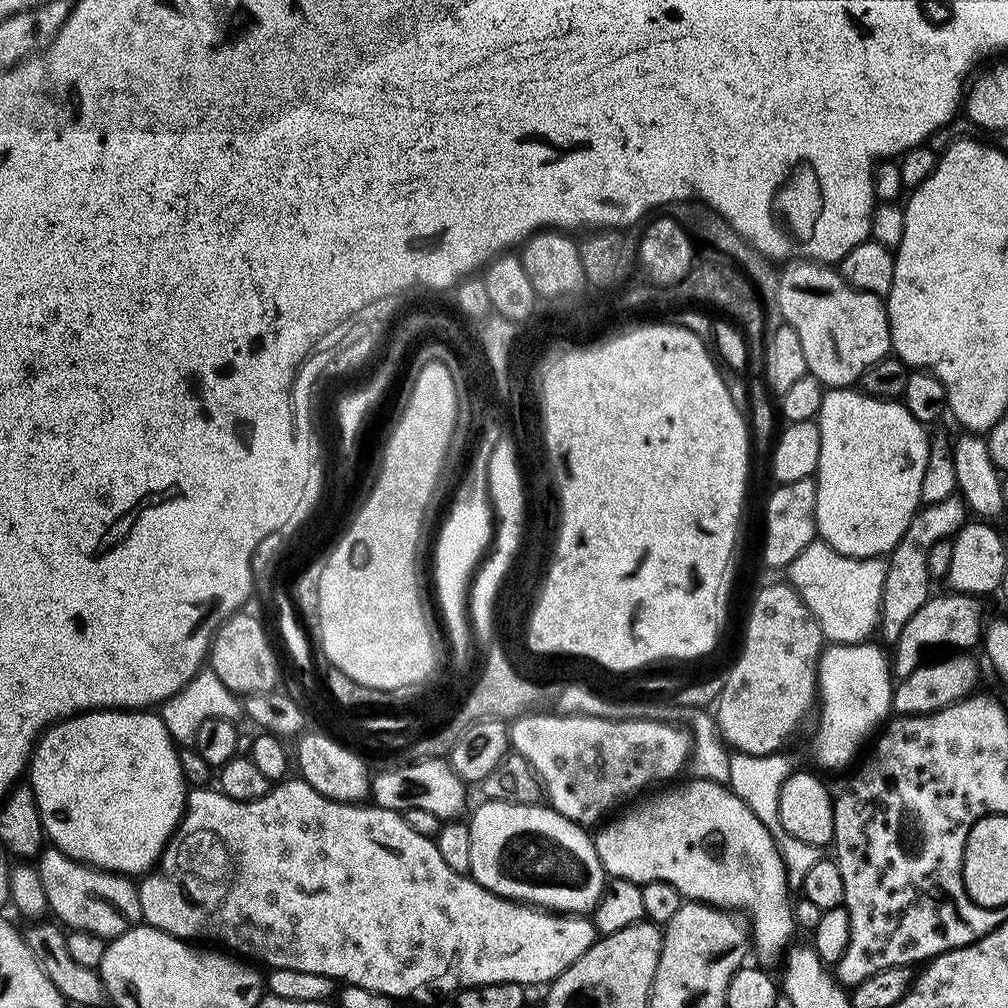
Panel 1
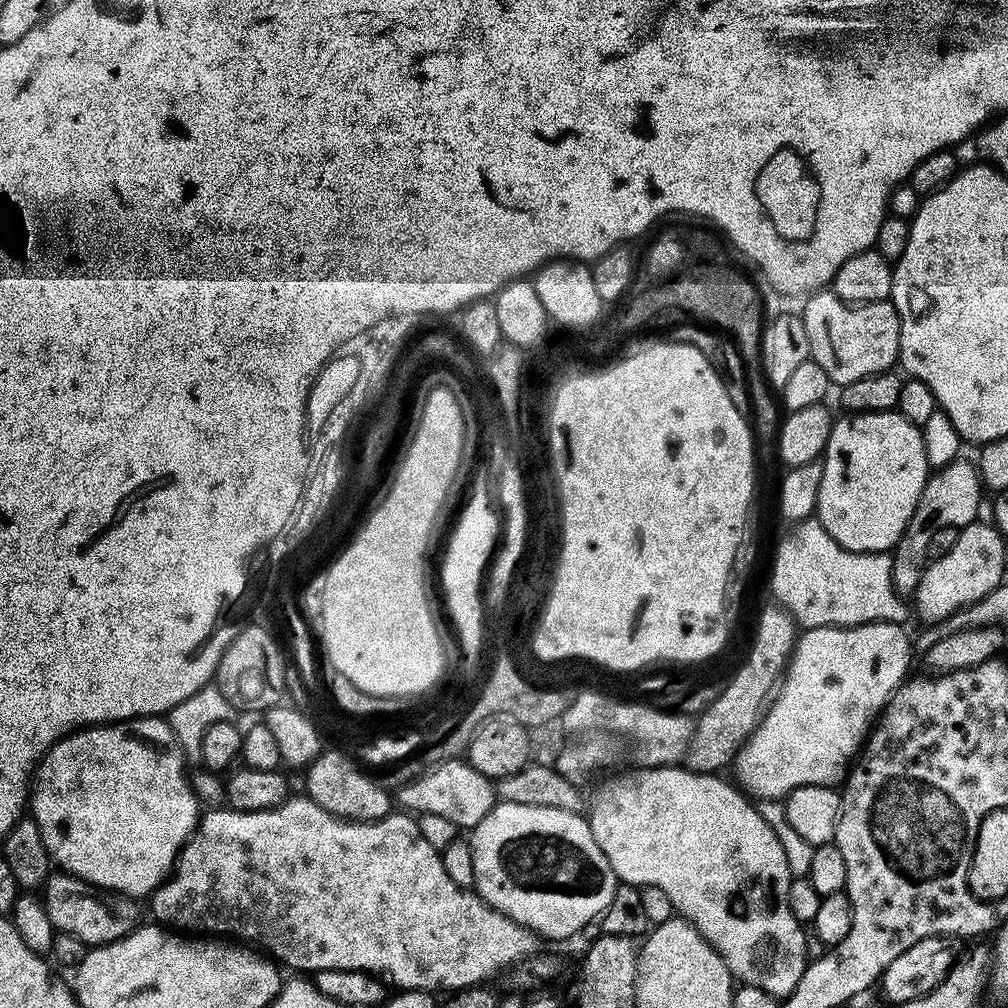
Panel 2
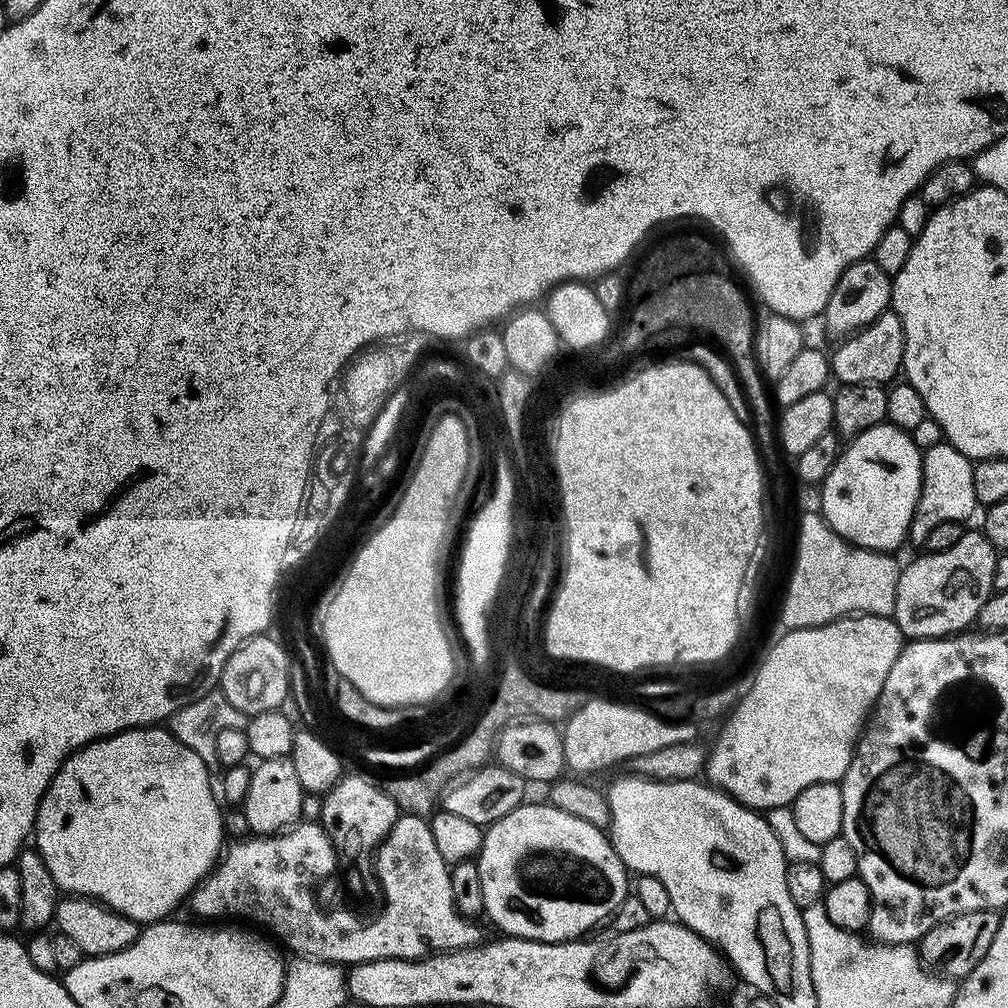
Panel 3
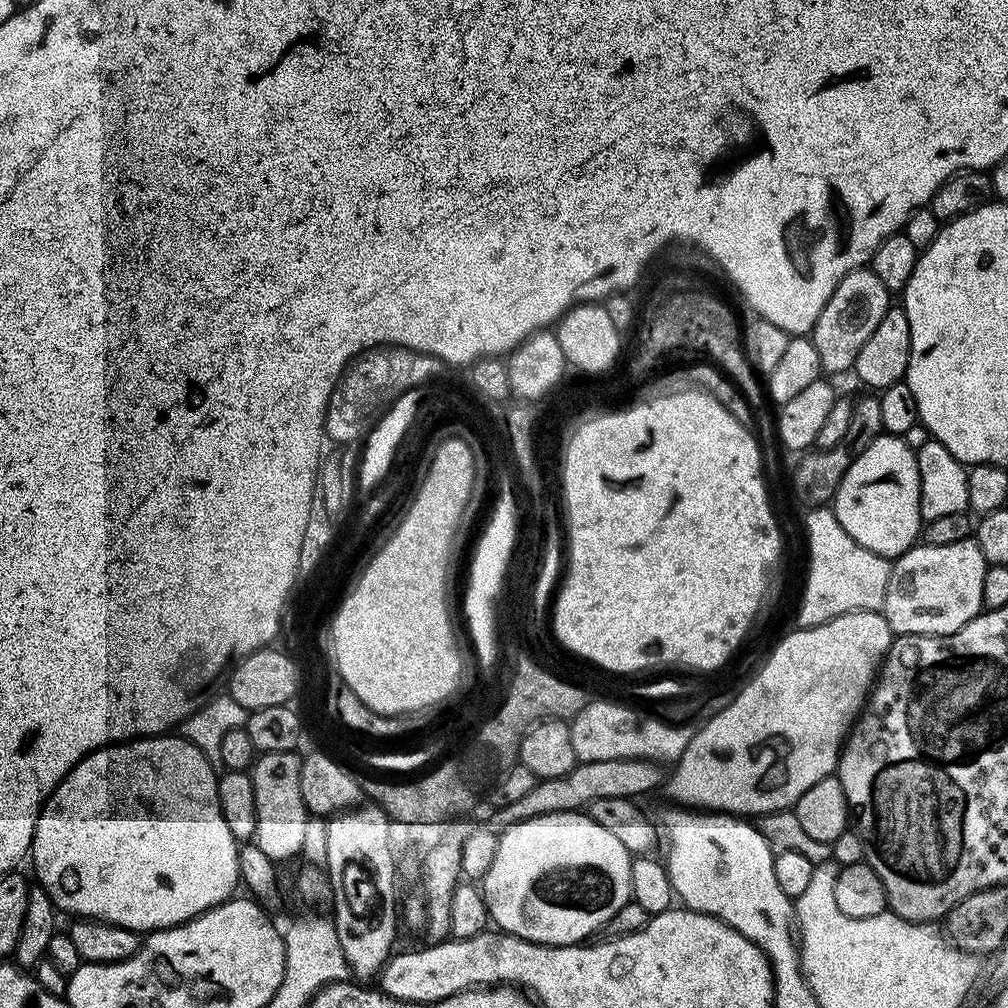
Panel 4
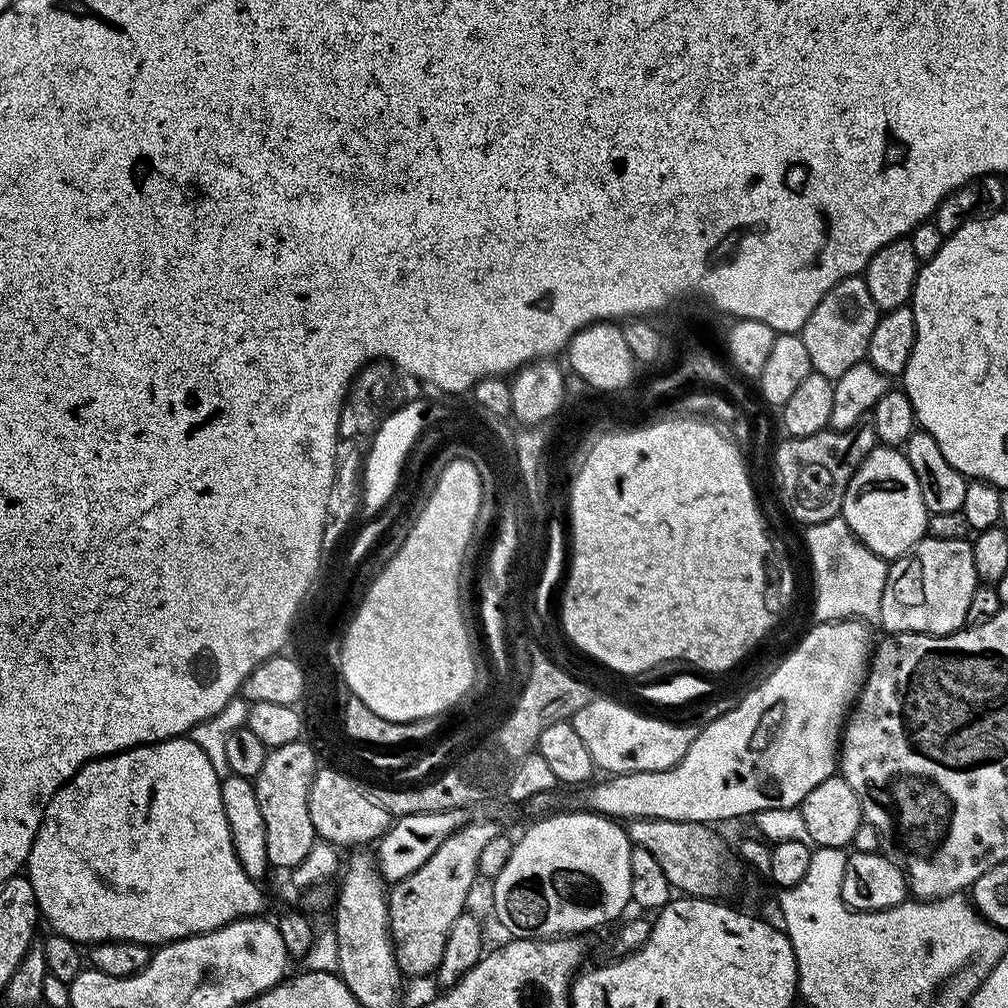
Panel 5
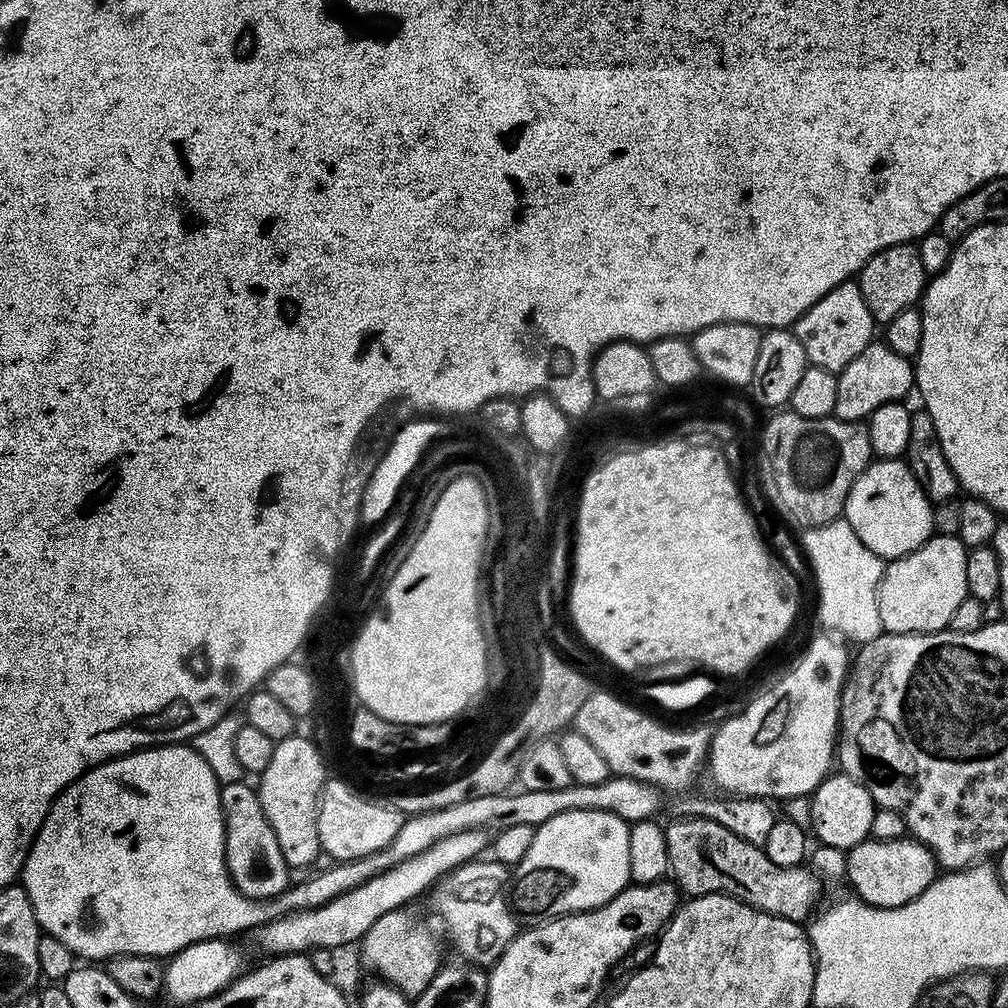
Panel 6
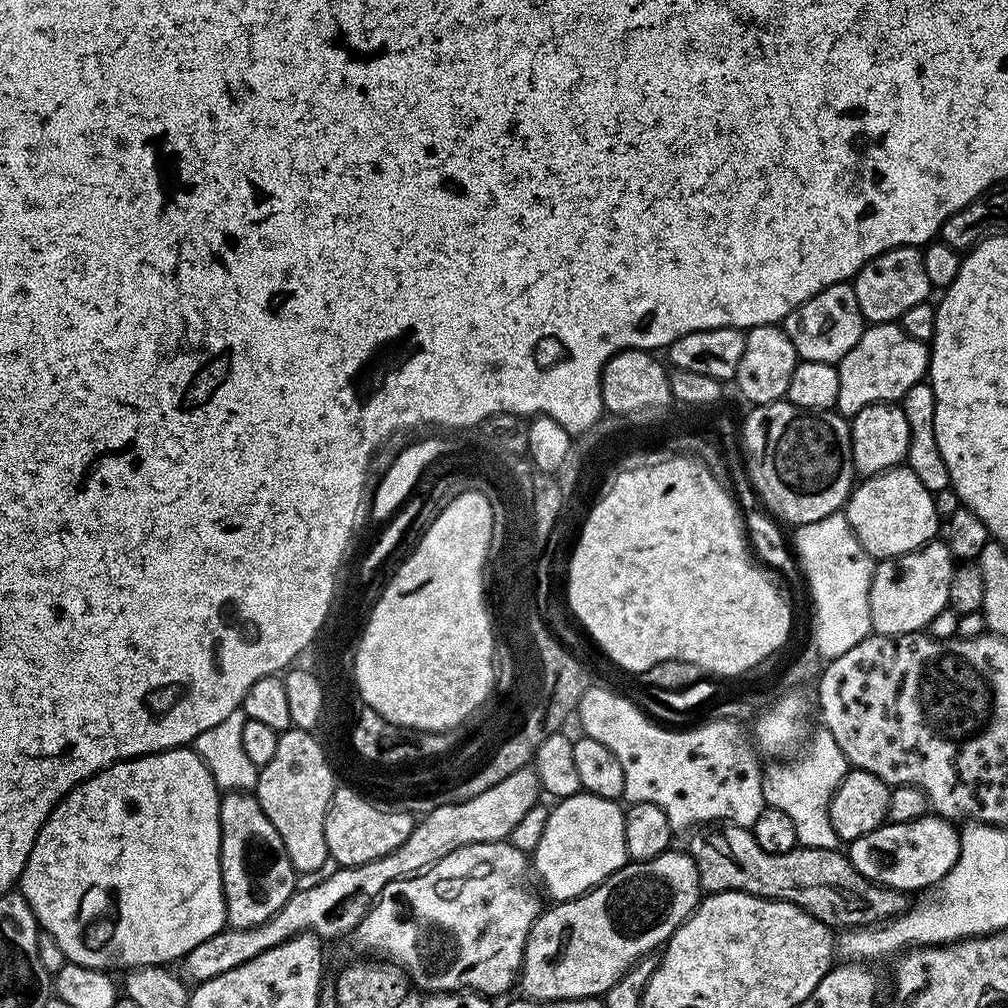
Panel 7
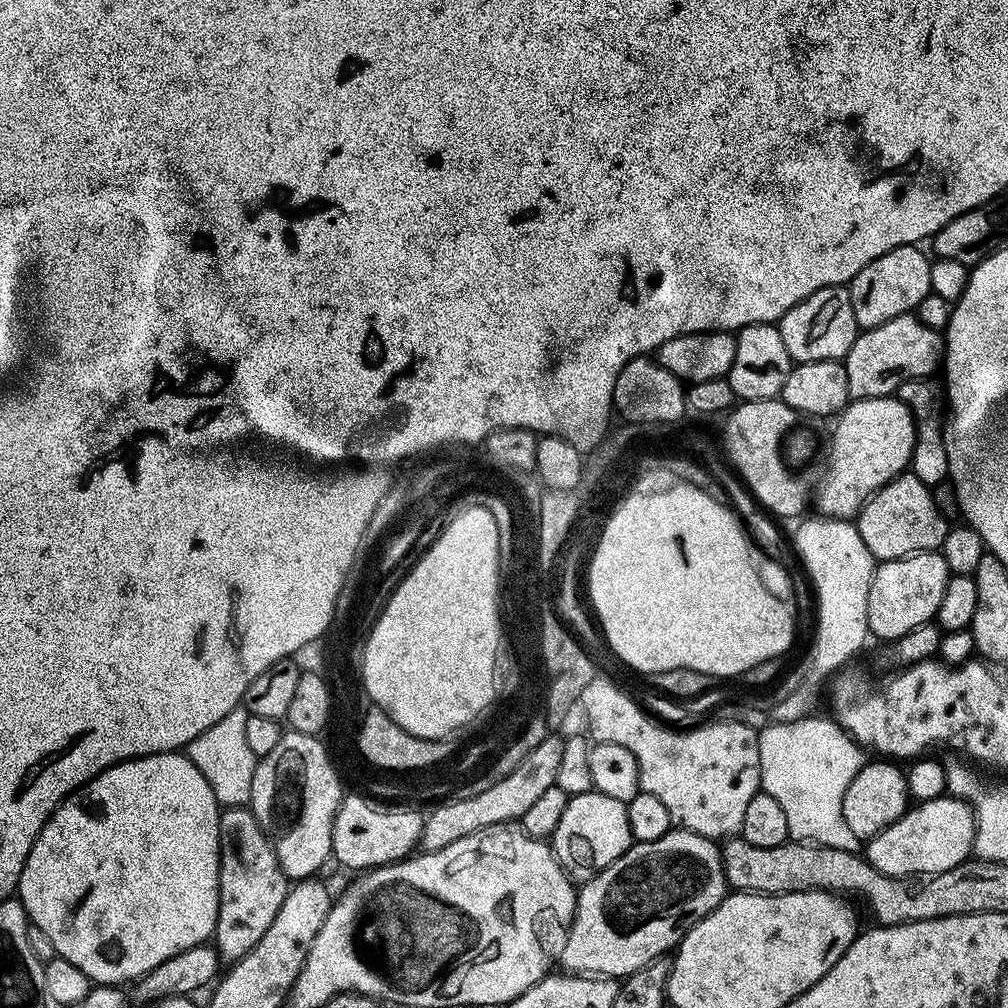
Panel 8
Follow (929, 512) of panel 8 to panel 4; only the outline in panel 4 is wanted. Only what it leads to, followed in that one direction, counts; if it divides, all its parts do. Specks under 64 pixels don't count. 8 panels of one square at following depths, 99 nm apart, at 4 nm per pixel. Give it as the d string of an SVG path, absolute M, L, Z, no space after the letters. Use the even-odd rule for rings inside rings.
M881 434L874 438L874 442L870 442L870 446L866 446L866 450L862 450L862 454L858 454L858 458L854 458L854 462L850 466L850 470L846 470L846 474L842 478L842 482L838 486L834 497L834 511L838 522L842 526L842 530L846 530L846 534L850 534L850 538L854 538L854 542L858 542L862 546L866 546L866 550L877 552L879 556L885 558L897 558L909 548L917 543L918 537L922 532L922 521L920 518L920 479L918 478L918 462L913 445L908 445L909 441L902 436L894 436L891 434Z

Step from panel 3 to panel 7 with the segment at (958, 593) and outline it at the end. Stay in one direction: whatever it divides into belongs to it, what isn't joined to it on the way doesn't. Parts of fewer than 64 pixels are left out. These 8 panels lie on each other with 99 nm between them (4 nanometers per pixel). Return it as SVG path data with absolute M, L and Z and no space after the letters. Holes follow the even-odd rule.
M929 542L916 552L879 561L873 569L870 602L873 633L881 636L913 635L923 631L949 603L955 561L947 543Z

